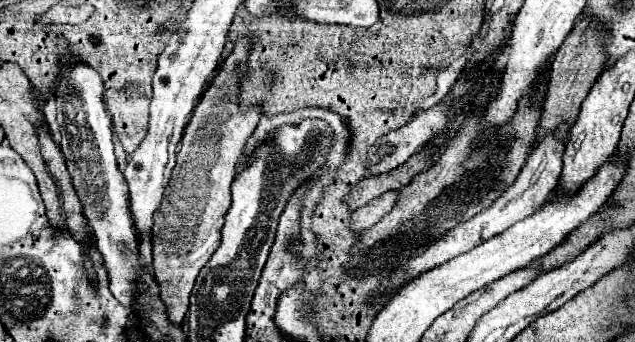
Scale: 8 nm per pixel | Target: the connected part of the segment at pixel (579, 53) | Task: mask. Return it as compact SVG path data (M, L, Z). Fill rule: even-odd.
M582 17L580 21L576 21L574 31L564 41L564 47L560 47L560 51L556 53L556 59L552 63L546 99L542 103L542 115L540 115L540 121L538 121L534 145L538 145L546 135L554 133L554 129L558 125L566 123L566 125L572 127L574 121L578 119L580 105L586 99L592 83L598 79L602 65L604 65L604 59L606 59L606 53L600 47L600 31L594 29L594 27L596 27L596 23L592 19Z

